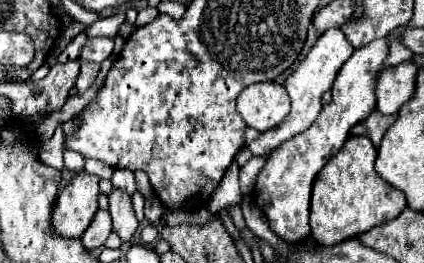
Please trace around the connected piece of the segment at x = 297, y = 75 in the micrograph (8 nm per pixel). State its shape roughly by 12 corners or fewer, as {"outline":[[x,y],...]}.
{"outline":[[326,30],[284,82],[290,114],[248,144],[268,158],[308,130],[354,48]]}

